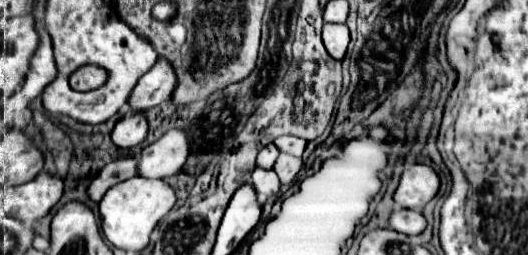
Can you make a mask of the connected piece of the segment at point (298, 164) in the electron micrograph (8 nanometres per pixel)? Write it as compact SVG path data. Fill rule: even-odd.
M281 153L273 165L273 169L277 171L279 179L283 185L289 185L293 183L295 175L301 171L303 167L303 161L299 157L293 157L293 155L287 155L287 153Z

